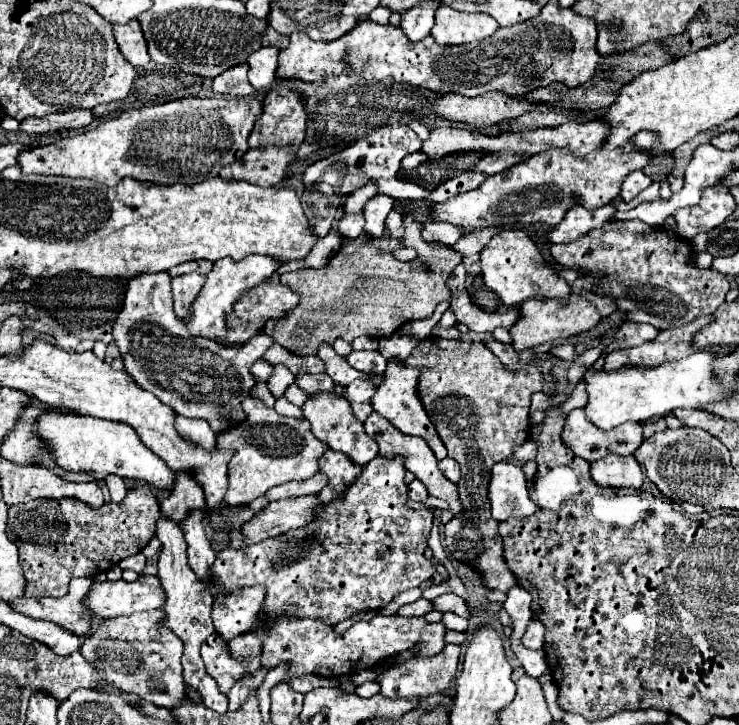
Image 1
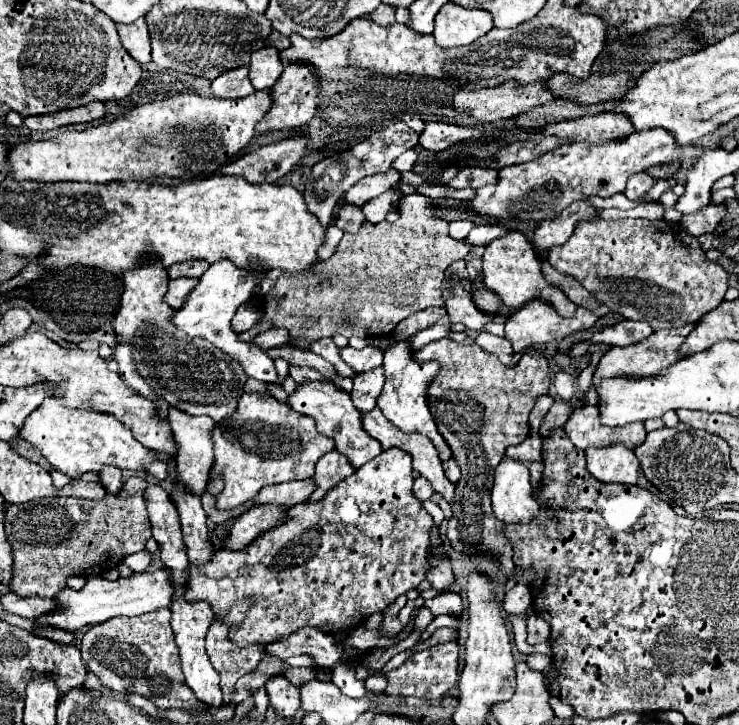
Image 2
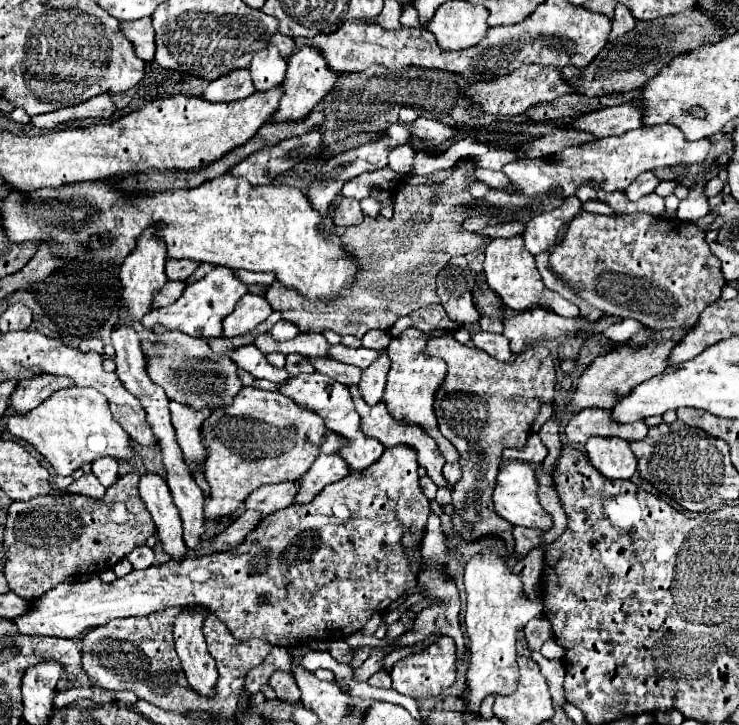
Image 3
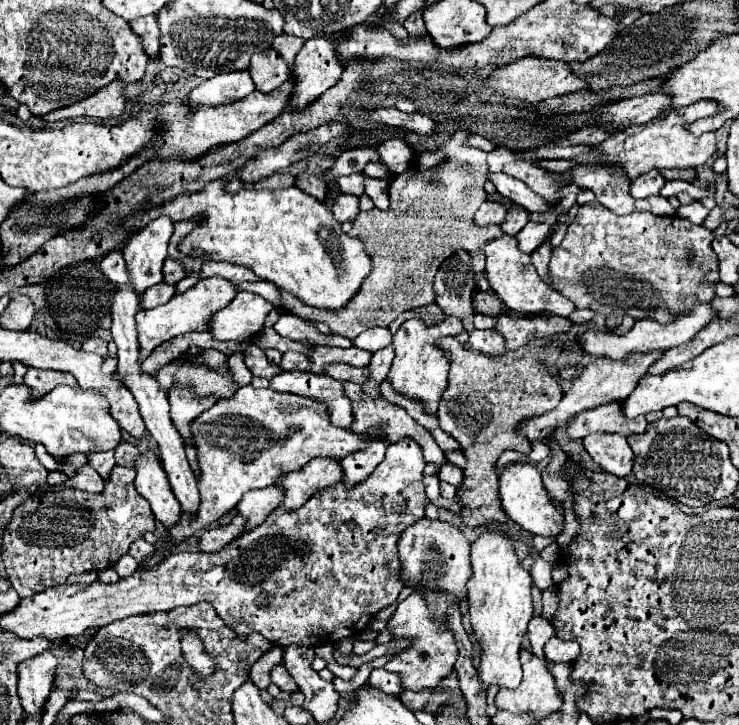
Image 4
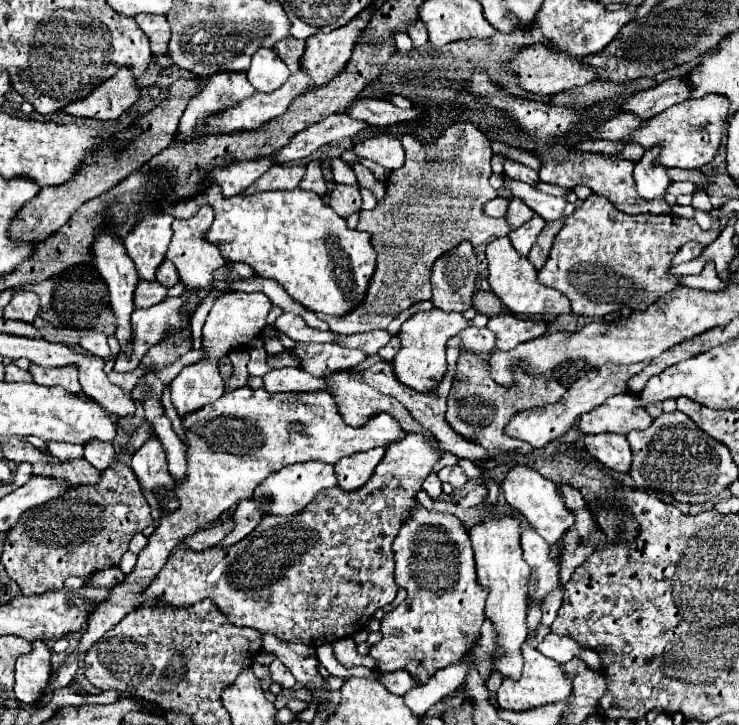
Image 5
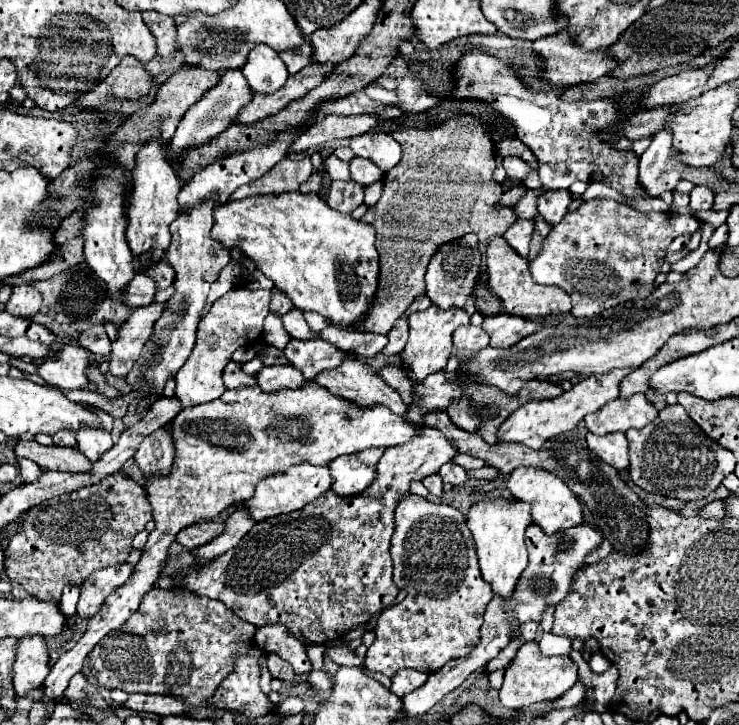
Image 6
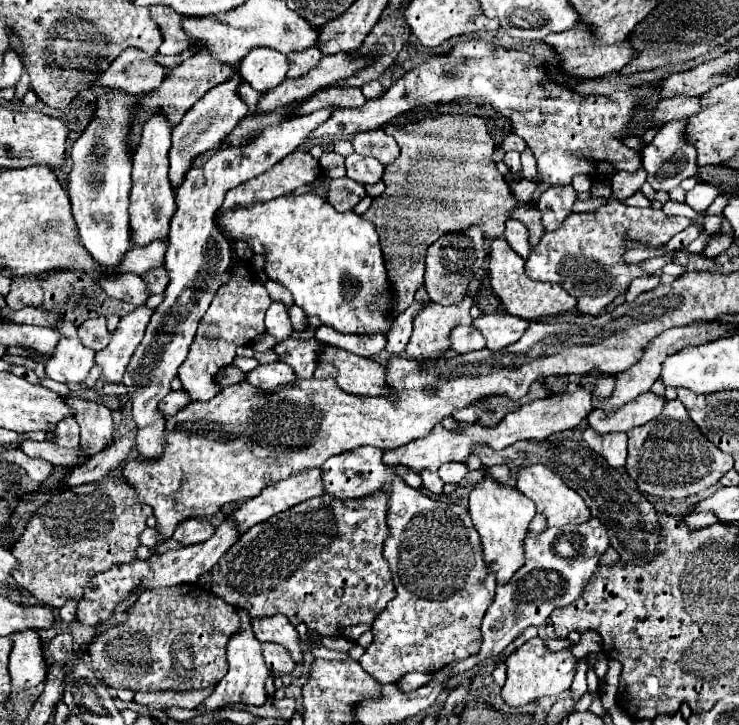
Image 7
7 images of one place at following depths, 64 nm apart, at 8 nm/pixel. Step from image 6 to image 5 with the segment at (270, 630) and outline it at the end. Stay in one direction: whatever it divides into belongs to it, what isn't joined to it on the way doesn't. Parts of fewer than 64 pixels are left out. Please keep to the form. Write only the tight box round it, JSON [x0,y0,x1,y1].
[262,634,322,694]

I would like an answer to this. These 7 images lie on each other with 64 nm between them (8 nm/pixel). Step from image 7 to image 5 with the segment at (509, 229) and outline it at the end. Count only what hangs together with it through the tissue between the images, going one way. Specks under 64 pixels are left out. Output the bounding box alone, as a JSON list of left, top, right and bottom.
[508,214,546,256]

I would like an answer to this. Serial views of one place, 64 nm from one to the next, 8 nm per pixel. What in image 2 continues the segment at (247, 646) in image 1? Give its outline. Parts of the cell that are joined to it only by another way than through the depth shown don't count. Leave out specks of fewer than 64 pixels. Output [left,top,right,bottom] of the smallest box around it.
[184,448,434,646]

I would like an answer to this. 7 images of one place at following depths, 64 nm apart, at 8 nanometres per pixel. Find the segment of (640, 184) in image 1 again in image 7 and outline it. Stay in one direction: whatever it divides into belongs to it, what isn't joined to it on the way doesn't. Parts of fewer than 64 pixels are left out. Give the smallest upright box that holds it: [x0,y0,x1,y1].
[642,118,698,190]

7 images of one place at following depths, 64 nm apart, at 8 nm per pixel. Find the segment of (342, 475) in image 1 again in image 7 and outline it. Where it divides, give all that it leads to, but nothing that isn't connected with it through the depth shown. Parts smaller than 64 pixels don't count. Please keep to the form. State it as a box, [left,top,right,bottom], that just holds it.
[224,468,324,536]

